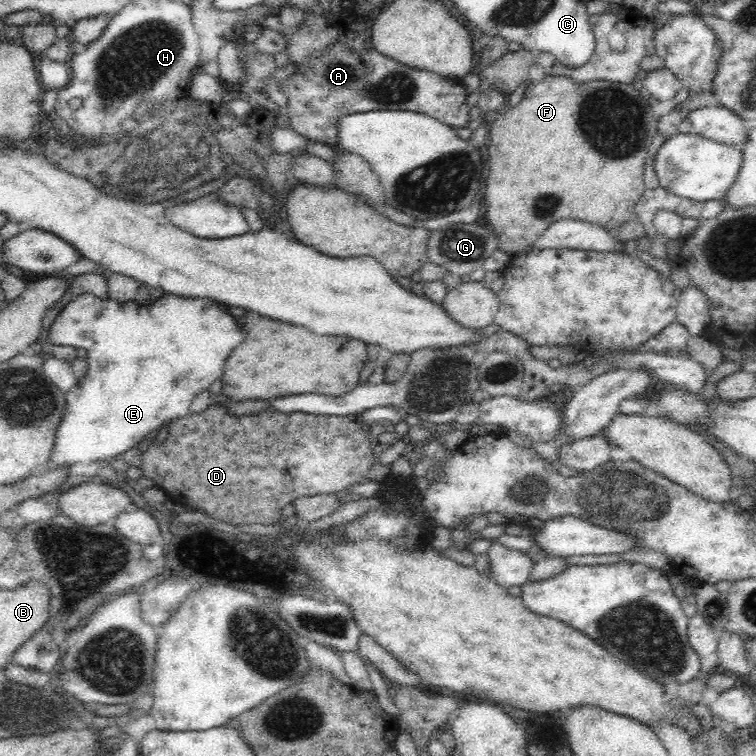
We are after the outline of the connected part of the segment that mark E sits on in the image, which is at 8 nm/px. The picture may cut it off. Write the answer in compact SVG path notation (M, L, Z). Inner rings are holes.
M84 293L80 296L73 298L58 314L54 326L50 328L49 339L58 345L65 345L74 347L75 349L84 348L88 353L89 370L76 383L74 388L65 392L66 410L60 417L59 424L56 426L54 434L54 444L52 450L50 450L50 459L48 467L50 469L55 468L69 468L76 464L90 465L91 463L105 464L109 460L118 458L119 454L124 454L127 450L136 448L140 442L144 440L156 437L159 433L163 434L166 425L177 418L182 418L190 413L190 405L192 400L196 398L196 395L208 390L209 386L215 381L221 378L223 373L224 362L226 358L230 356L232 348L236 348L244 338L246 338L246 332L242 328L236 326L236 320L232 314L226 312L224 306L218 306L217 301L211 298L184 298L176 296L175 294L164 293L158 300L152 302L148 306L138 304L135 300L118 302L110 298L104 300L98 298L92 293Z

